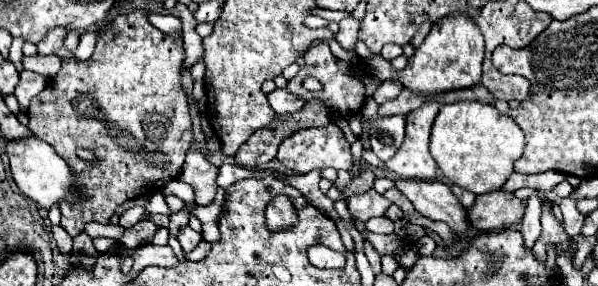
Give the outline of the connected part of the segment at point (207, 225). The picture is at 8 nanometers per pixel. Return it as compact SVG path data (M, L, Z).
M217 188L217 195L212 204L202 207L196 206L189 210L191 215L195 215L201 222L203 240L207 242L215 242L220 239L220 231L218 228L219 216L222 212L225 201L225 190Z

